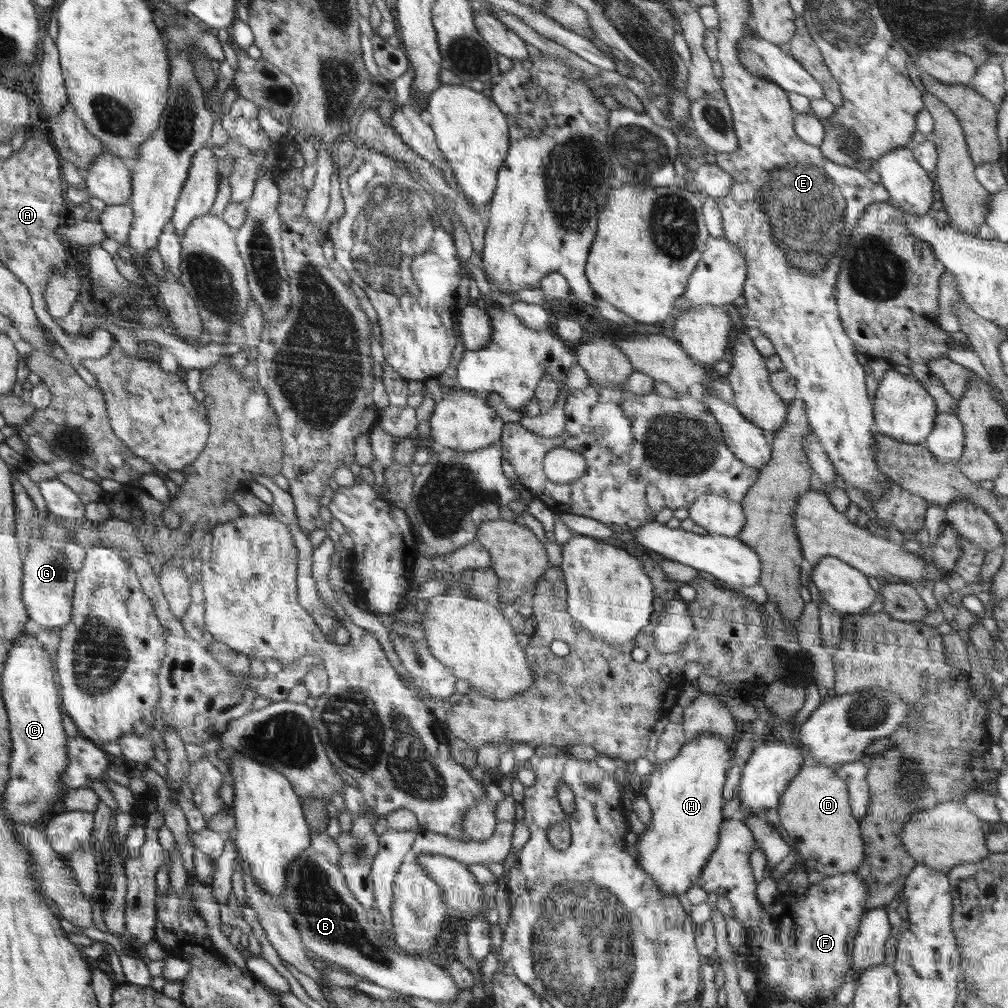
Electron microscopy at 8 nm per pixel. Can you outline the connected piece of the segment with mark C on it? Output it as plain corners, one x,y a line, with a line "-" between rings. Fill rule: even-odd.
22,634
16,640
16,646
8,651
8,670
4,670
4,702
8,702
8,718
12,718
11,755
12,782
8,783
8,790
4,789
1,798
1,810
14,823
38,824
44,820
46,810
52,808
58,798
62,797
62,785
59,781
67,765
67,742
64,728
62,728
62,714
58,704
58,690
52,674
50,656
44,646
36,640
35,635

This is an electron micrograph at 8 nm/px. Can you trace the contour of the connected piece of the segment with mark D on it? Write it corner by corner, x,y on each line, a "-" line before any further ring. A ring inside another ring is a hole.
818,764
802,766
798,774
789,782
788,788
782,793
777,806
780,815
779,828
786,838
794,842
796,850
804,858
806,869
822,872
827,876
836,876
845,872
855,872
864,860
864,841
860,834
859,821
851,813
847,784
840,778
833,767

